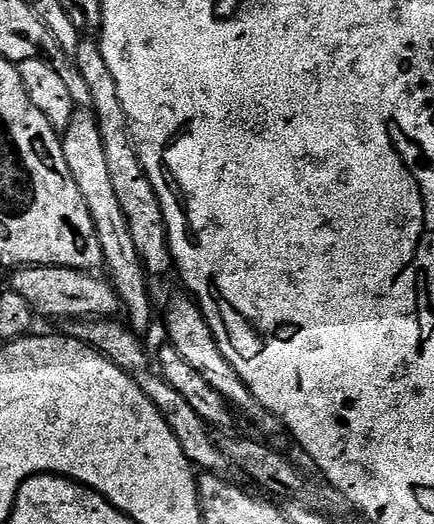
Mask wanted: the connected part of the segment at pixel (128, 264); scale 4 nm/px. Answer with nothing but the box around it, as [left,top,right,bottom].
[61,112,153,338]

